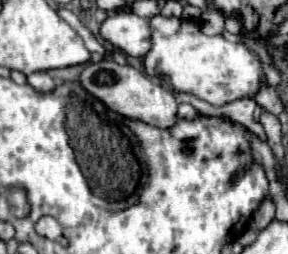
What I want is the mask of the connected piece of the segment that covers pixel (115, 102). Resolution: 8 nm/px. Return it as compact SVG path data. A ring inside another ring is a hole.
M102 60L96 64L84 66L84 70L78 76L78 82L90 96L100 100L108 110L130 118L140 120L156 128L170 128L176 120L176 100L174 96L158 82L152 82L148 76L138 72L132 66L120 66L114 60Z

